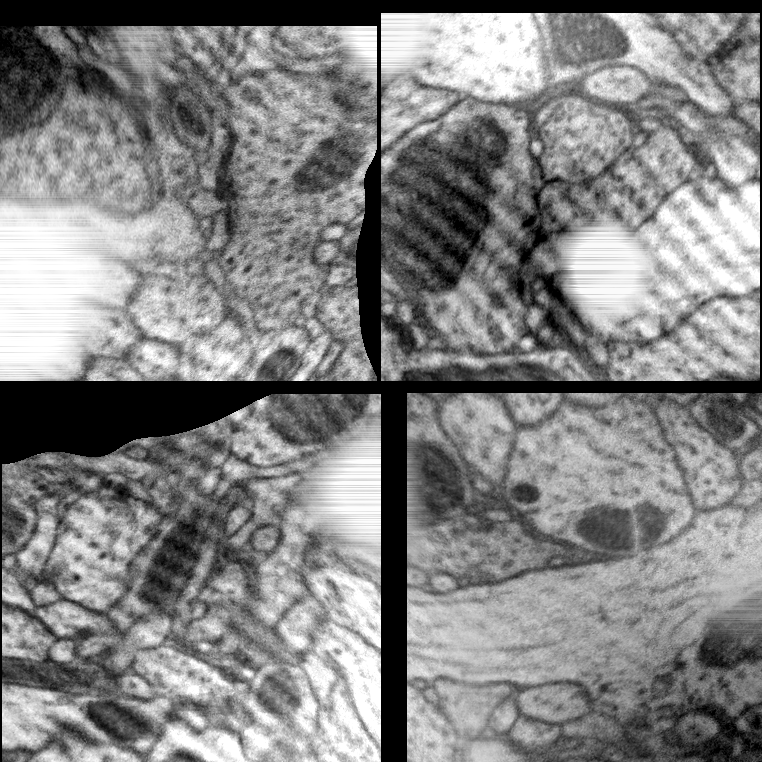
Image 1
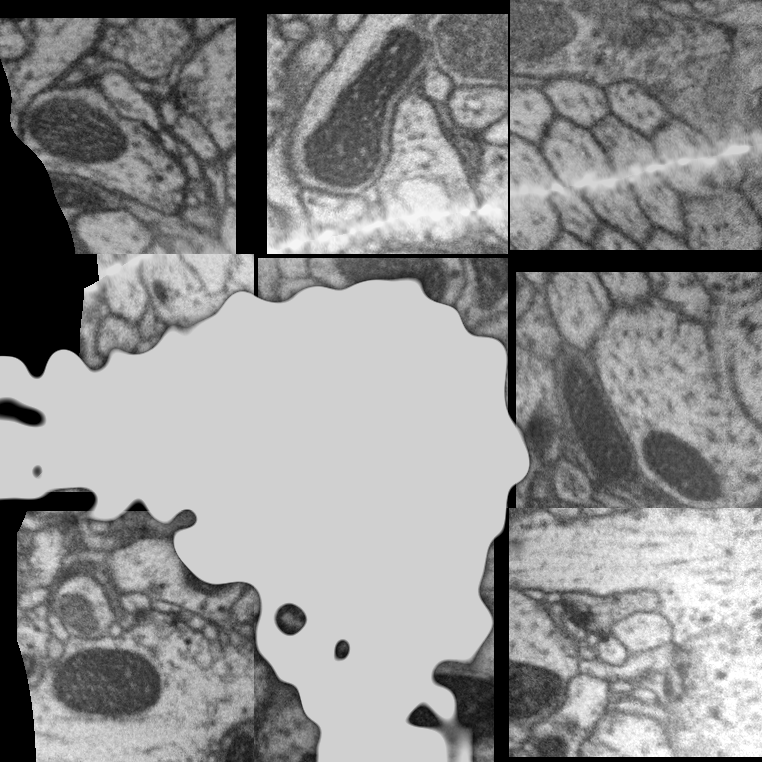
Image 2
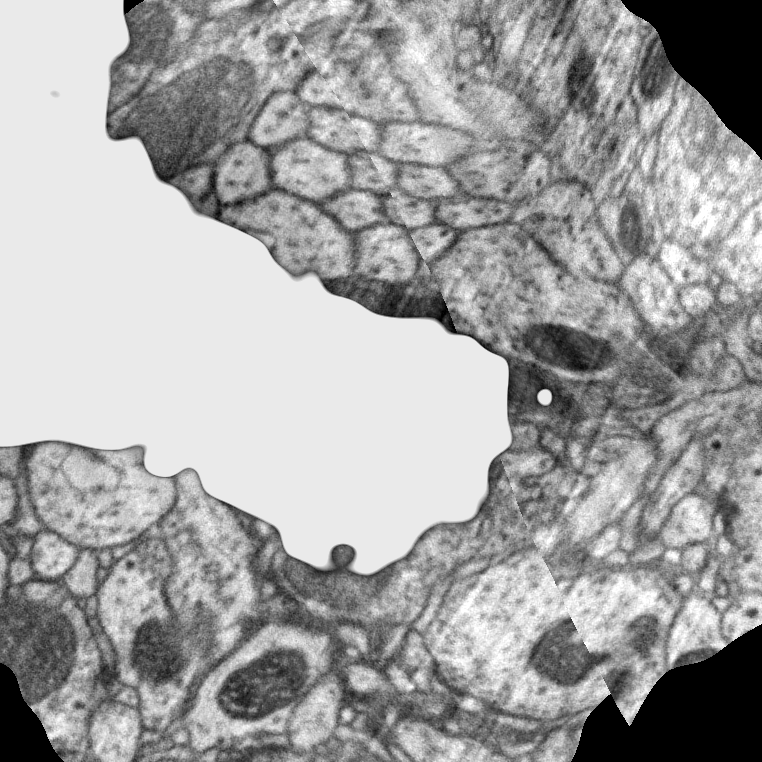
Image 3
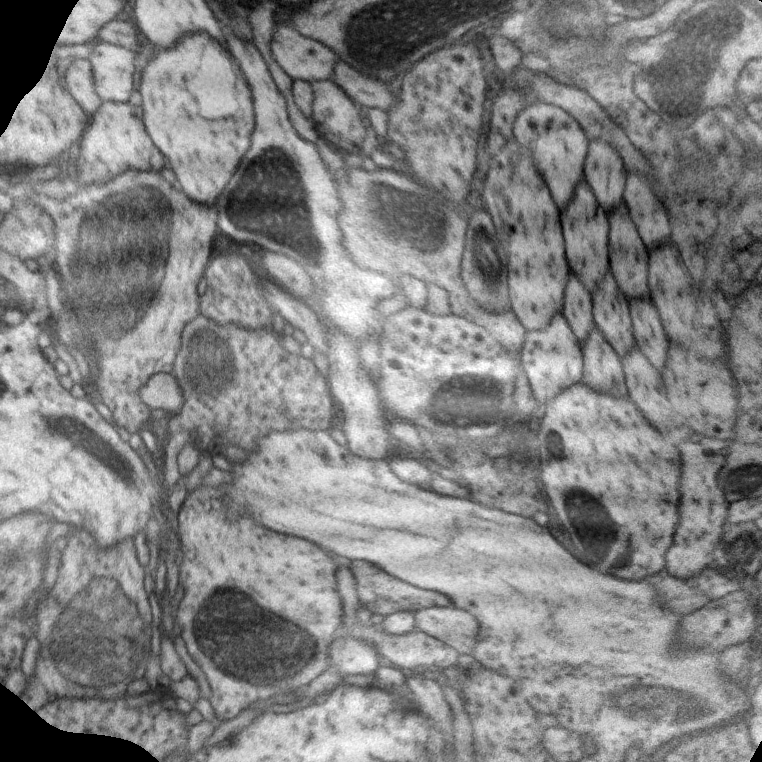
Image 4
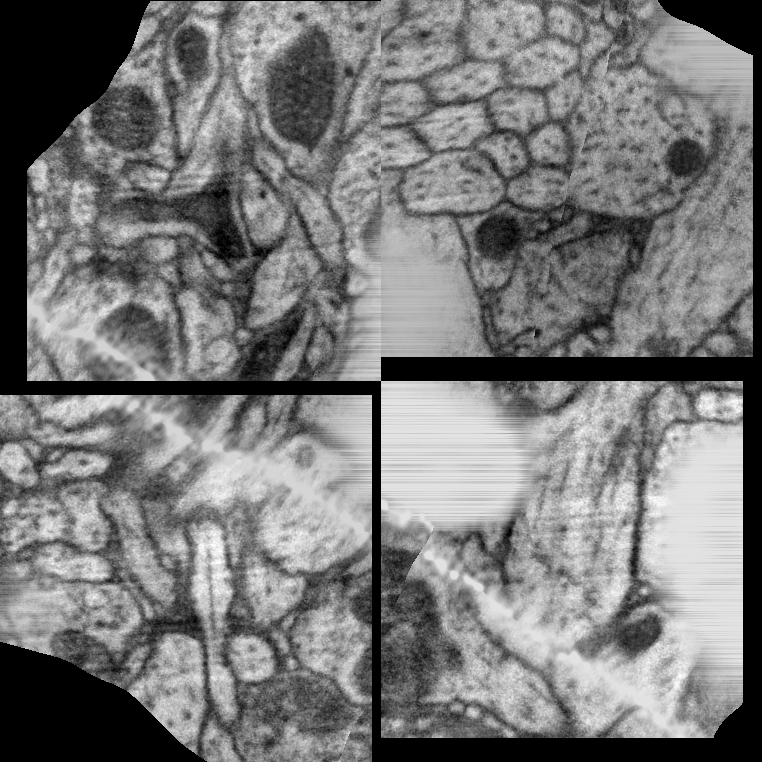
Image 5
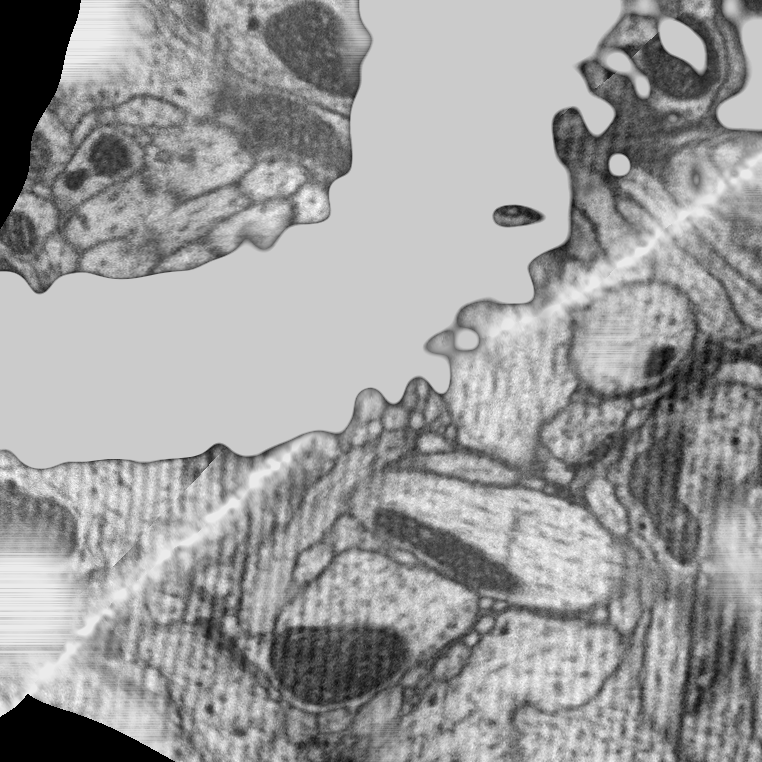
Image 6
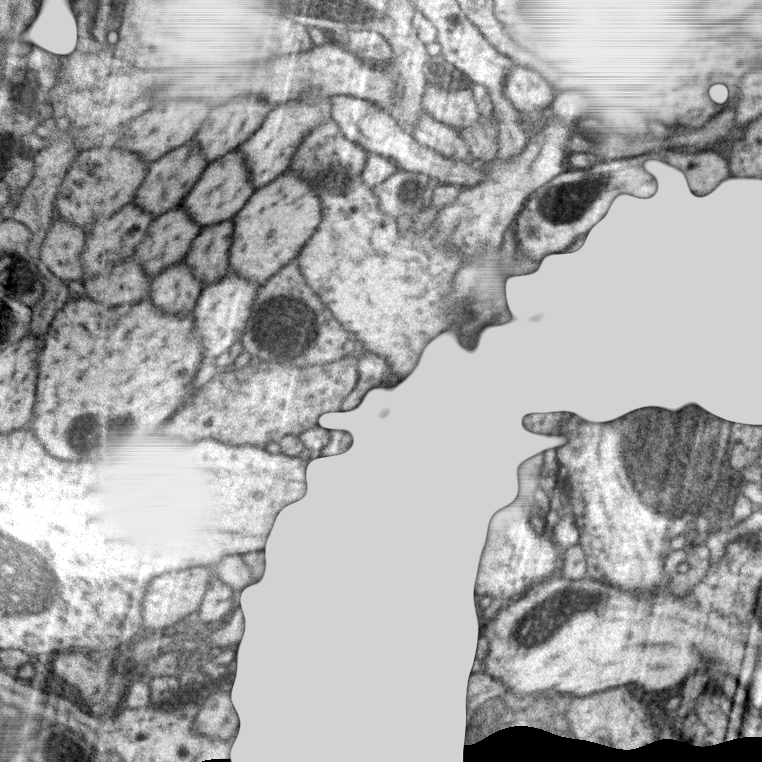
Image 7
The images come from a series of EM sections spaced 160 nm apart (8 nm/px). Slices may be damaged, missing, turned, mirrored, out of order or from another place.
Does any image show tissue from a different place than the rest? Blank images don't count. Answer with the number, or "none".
none

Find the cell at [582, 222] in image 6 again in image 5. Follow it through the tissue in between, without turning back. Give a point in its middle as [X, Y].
[319, 354]

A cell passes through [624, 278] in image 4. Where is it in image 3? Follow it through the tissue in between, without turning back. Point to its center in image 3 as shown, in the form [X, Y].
[348, 132]

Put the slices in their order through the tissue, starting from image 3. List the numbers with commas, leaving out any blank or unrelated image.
3, 2, 4, 1, 7, 5, 6

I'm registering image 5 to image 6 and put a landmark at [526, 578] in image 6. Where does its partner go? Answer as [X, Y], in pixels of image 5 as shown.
[600, 599]

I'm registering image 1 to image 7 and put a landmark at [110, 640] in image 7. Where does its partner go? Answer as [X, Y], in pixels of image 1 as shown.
[646, 722]

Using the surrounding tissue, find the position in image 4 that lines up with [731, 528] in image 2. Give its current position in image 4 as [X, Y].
[587, 593]

